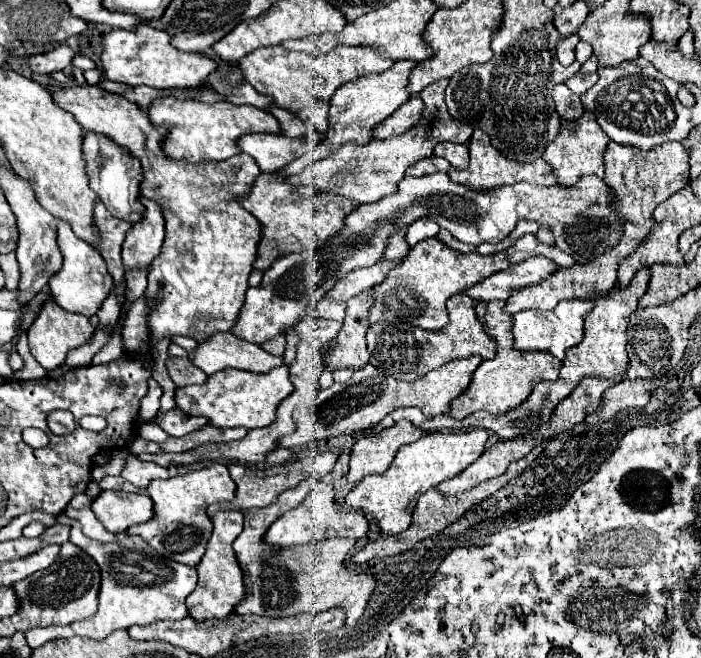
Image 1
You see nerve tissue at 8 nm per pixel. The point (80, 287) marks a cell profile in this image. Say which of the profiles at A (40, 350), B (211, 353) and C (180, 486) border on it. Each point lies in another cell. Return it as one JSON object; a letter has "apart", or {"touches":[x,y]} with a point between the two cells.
{"A":{"touches":[66,309]},"B":"apart","C":"apart"}

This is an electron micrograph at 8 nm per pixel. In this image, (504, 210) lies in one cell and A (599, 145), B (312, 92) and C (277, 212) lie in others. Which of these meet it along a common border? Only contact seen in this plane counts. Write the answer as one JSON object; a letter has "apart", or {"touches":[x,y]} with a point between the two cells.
{"A":{"touches":[578,179]},"B":"apart","C":{"touches":[313,247]}}

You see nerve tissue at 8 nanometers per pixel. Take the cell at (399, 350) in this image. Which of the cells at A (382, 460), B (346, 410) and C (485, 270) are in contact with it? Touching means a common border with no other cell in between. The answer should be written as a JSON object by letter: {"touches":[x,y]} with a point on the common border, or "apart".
{"A":"apart","B":{"touches":[424,373]},"C":{"touches":[422,327]}}

